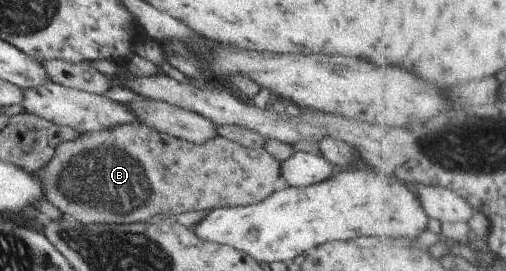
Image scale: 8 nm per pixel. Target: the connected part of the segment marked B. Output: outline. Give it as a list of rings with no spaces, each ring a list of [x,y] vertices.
[[[132,121],[102,129],[81,131],[76,139],[62,141],[54,149],[48,163],[34,177],[42,183],[44,199],[64,216],[74,217],[84,225],[148,222],[156,213],[170,211],[170,201],[182,209],[212,209],[212,207],[244,207],[266,199],[274,192],[279,163],[264,148],[254,149],[216,137],[202,145],[154,131],[143,123]]]

